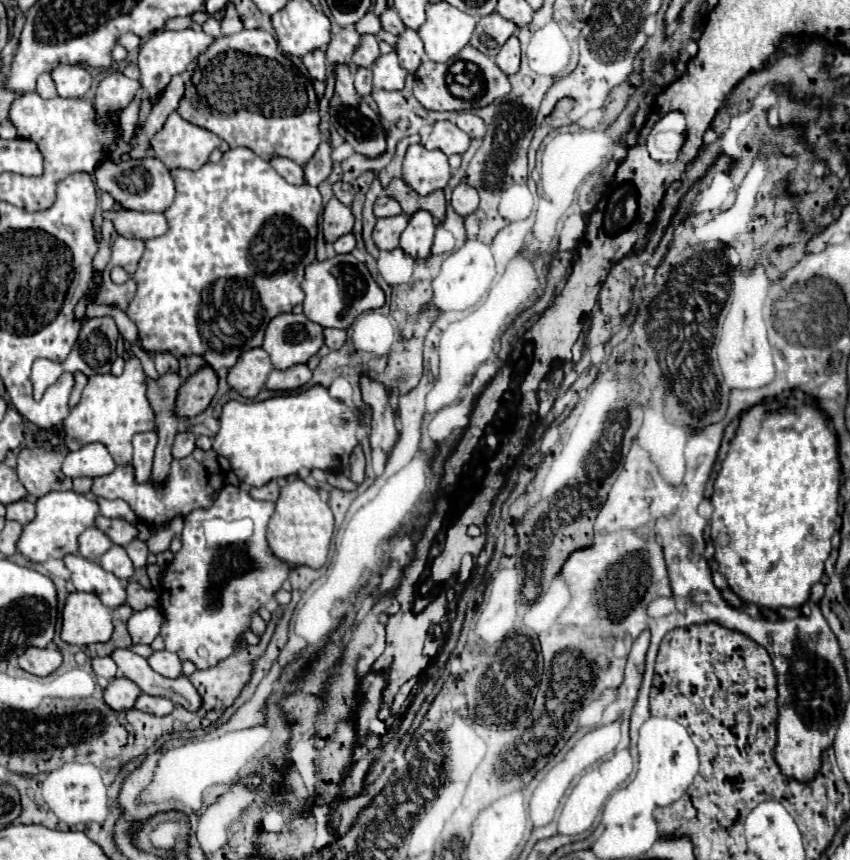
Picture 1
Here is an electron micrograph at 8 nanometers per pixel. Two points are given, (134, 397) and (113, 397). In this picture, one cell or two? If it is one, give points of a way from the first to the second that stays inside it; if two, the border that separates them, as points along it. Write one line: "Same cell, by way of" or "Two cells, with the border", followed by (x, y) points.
Same cell, by way of (123, 393)

